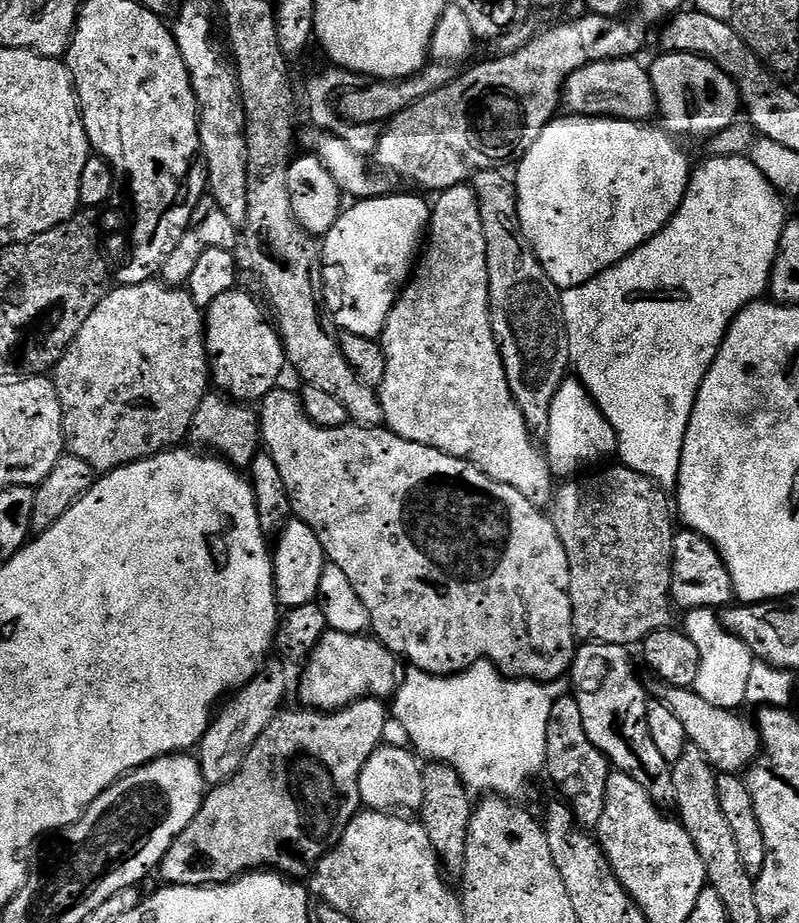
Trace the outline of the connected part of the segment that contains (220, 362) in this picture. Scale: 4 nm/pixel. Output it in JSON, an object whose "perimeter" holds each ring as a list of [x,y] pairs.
{"perimeter":[[[233,290],[214,298],[207,308],[204,345],[208,351],[211,383],[233,400],[259,402],[281,383],[284,368],[286,372],[284,341],[280,339],[277,325],[264,317],[259,302],[250,293],[240,291]]]}

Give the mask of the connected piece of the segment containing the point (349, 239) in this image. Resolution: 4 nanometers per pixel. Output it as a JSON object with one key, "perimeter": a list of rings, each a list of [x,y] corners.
{"perimeter":[[[376,196],[372,200],[356,200],[353,208],[345,207],[338,222],[322,237],[322,259],[325,265],[337,264],[344,275],[344,305],[336,316],[337,329],[350,334],[362,334],[373,338],[383,333],[390,310],[396,304],[396,297],[407,285],[418,260],[428,230],[428,221],[432,219],[429,201],[420,196]]]}

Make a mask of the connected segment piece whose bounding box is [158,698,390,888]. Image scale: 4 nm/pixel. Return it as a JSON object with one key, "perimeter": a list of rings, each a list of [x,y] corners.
{"perimeter":[[[380,698],[355,700],[350,706],[335,710],[295,707],[277,712],[270,726],[262,730],[246,754],[238,774],[225,784],[215,785],[205,795],[190,826],[178,834],[162,858],[158,876],[164,879],[165,885],[206,888],[228,884],[257,870],[275,870],[288,878],[304,878],[340,841],[346,826],[350,826],[356,813],[361,811],[358,778],[362,778],[366,758],[385,743],[384,731],[388,728],[388,720],[390,724],[389,709]]]}

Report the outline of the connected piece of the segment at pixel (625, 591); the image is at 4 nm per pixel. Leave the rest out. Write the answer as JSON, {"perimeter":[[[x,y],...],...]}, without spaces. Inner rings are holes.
{"perimeter":[[[615,467],[561,483],[564,485],[555,489],[550,505],[550,519],[558,530],[558,538],[562,538],[562,546],[566,546],[566,558],[570,562],[570,602],[577,637],[593,644],[633,646],[639,645],[651,632],[673,623],[672,559],[678,528],[672,525],[674,508],[665,489],[634,470]]]}

